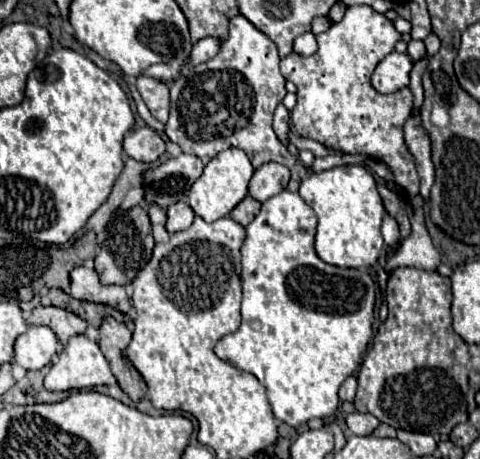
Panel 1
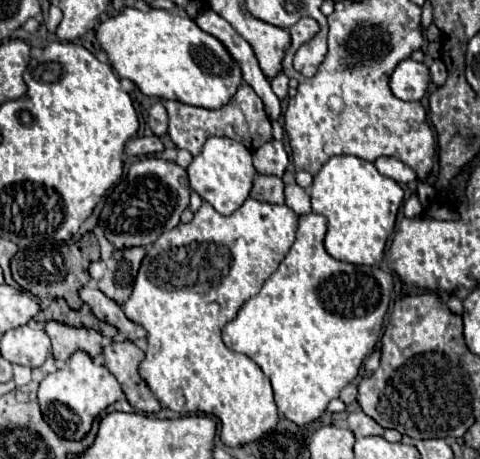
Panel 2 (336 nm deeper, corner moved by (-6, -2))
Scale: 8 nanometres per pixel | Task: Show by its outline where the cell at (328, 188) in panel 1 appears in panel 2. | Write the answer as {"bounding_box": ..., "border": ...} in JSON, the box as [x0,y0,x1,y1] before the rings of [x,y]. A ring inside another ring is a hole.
{"bounding_box":[311,155,403,265],"border":[[[341,155],[331,157],[317,173],[311,185],[313,211],[325,215],[329,229],[325,249],[337,261],[353,265],[379,265],[387,237],[393,232],[397,211],[403,201],[403,189],[397,181],[383,177],[371,161]]]}

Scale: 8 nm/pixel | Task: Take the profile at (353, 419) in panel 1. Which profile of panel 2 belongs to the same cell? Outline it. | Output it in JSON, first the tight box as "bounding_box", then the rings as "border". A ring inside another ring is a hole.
{"bounding_box":[347,411,385,437],"border":[[[363,411],[349,413],[347,423],[349,423],[349,429],[357,437],[363,437],[363,435],[383,435],[383,431],[385,431],[377,421],[373,421],[371,417],[367,417]]]}

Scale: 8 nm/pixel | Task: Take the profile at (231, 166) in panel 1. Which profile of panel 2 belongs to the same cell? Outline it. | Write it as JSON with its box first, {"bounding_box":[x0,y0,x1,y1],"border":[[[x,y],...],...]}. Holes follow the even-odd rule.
{"bounding_box":[187,137,257,215],"border":[[[209,137],[201,153],[193,157],[191,165],[187,167],[191,189],[197,191],[201,199],[209,201],[221,215],[231,215],[243,205],[243,201],[249,197],[255,175],[257,171],[251,163],[251,151],[243,143],[227,137]]]}

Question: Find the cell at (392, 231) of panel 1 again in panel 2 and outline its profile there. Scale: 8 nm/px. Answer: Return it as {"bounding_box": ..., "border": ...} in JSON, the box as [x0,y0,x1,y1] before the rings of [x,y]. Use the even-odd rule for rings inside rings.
{"bounding_box":[403,195,424,218],"border":[[[413,195],[403,205],[404,214],[408,218],[415,218],[421,215],[421,213],[423,213],[423,210],[424,208],[420,203],[417,195]]]}

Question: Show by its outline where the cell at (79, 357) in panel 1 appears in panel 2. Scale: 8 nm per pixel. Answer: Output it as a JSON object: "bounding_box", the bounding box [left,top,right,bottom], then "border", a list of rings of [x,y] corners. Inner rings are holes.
{"bounding_box":[39,351,123,441],"border":[[[83,351],[73,353],[63,369],[49,373],[39,385],[39,405],[43,419],[59,437],[73,441],[81,441],[91,431],[95,417],[99,417],[101,411],[121,397],[123,391],[117,379],[103,365],[95,365],[93,359]]]}

